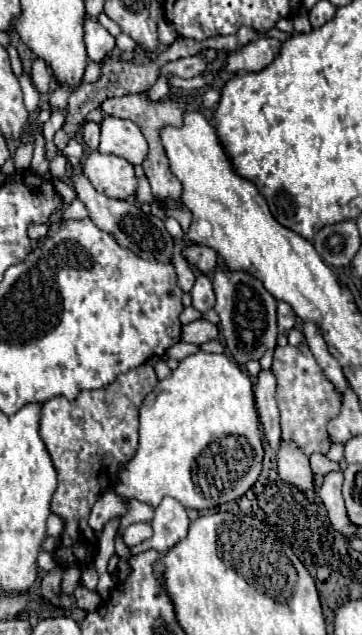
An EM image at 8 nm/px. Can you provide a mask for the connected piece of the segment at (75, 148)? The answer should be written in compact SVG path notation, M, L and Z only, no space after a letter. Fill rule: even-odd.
M72 139L72 141L68 143L68 147L64 149L64 155L66 155L66 159L68 159L72 165L80 165L80 161L82 161L82 157L84 157L84 145L82 145L78 139Z

